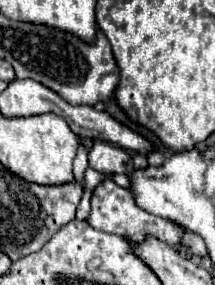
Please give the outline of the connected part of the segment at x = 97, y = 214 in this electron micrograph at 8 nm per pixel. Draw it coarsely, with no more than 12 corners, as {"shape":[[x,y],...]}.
{"shape":[[112,174],[92,192],[88,222],[142,244],[182,248],[184,228],[136,204]]}

